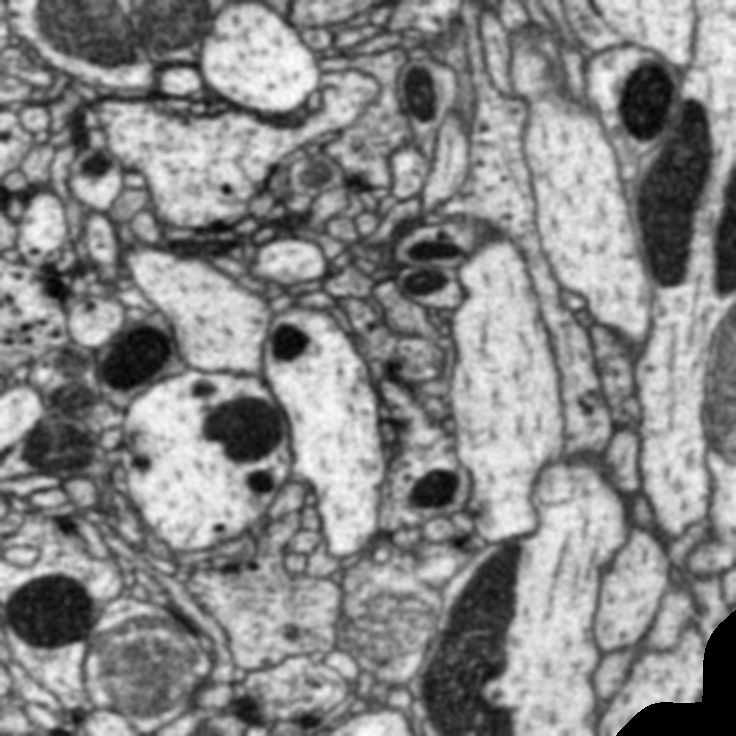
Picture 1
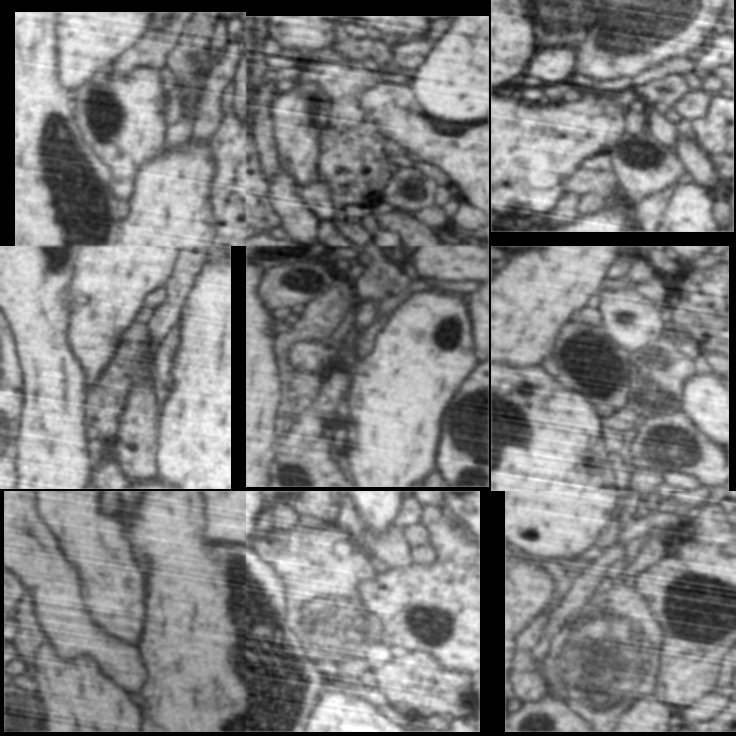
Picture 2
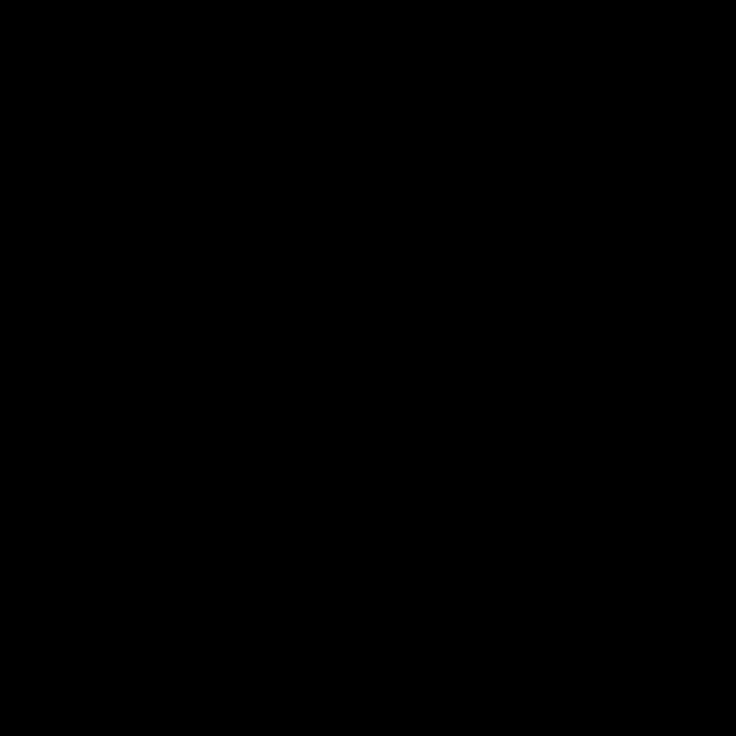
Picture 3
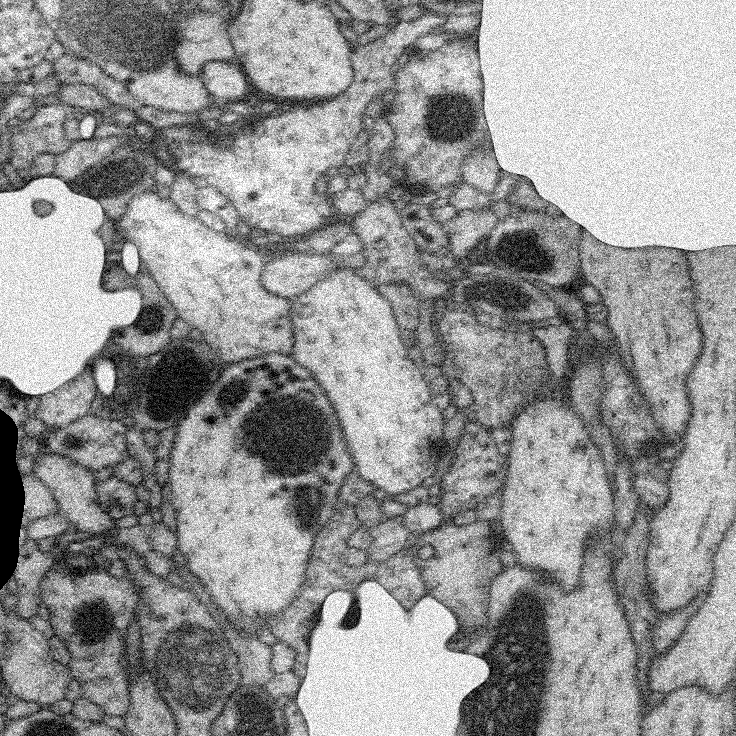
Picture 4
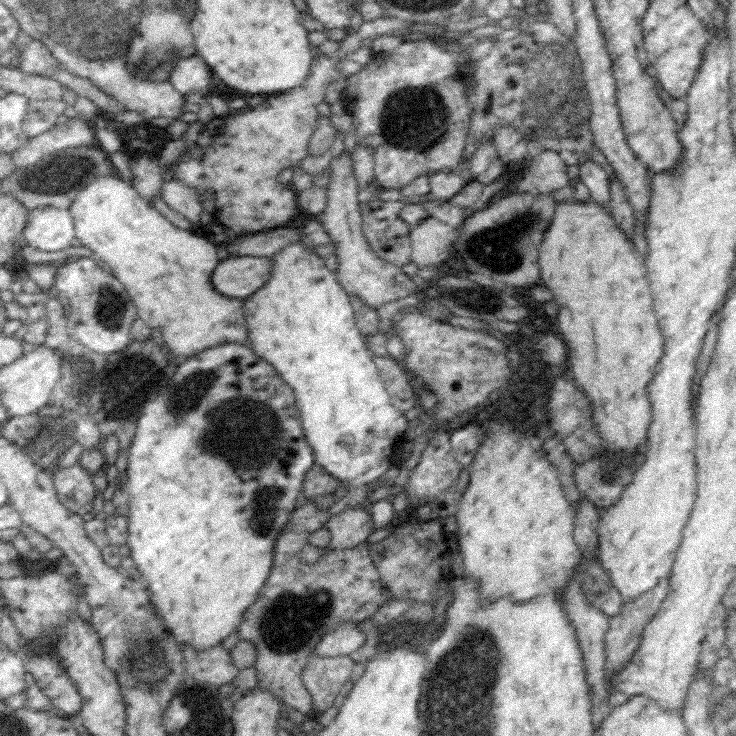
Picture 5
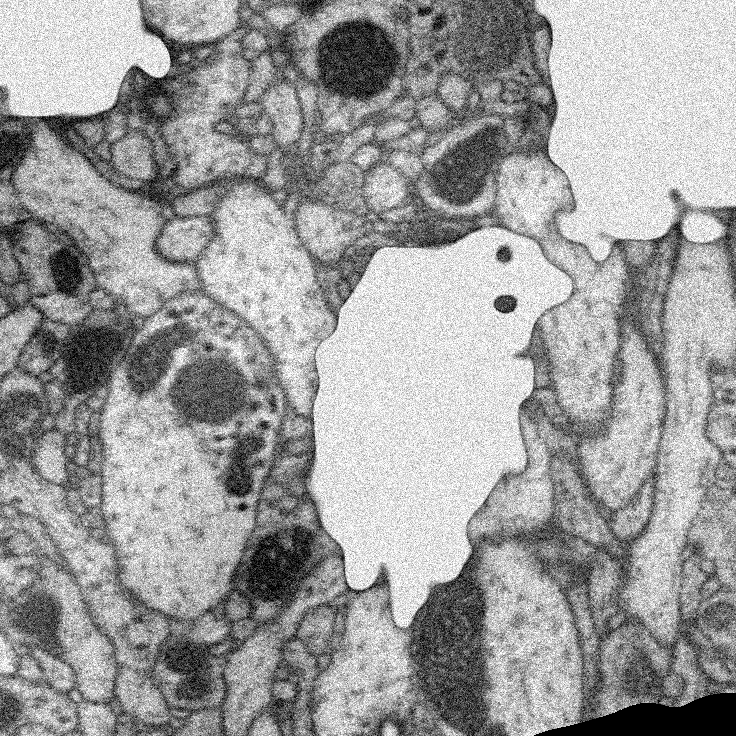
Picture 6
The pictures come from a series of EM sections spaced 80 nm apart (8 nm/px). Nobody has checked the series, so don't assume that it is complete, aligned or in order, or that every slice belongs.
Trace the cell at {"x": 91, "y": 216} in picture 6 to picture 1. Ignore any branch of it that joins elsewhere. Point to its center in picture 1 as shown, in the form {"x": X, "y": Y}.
{"x": 218, "y": 326}

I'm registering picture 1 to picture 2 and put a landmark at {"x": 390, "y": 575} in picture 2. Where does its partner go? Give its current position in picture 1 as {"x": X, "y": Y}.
{"x": 334, "y": 580}

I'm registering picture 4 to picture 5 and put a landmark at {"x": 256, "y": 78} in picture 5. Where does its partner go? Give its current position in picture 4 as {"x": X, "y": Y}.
{"x": 295, "y": 81}

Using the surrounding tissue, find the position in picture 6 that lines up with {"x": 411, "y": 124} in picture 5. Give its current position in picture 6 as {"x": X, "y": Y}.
{"x": 350, "y": 66}

